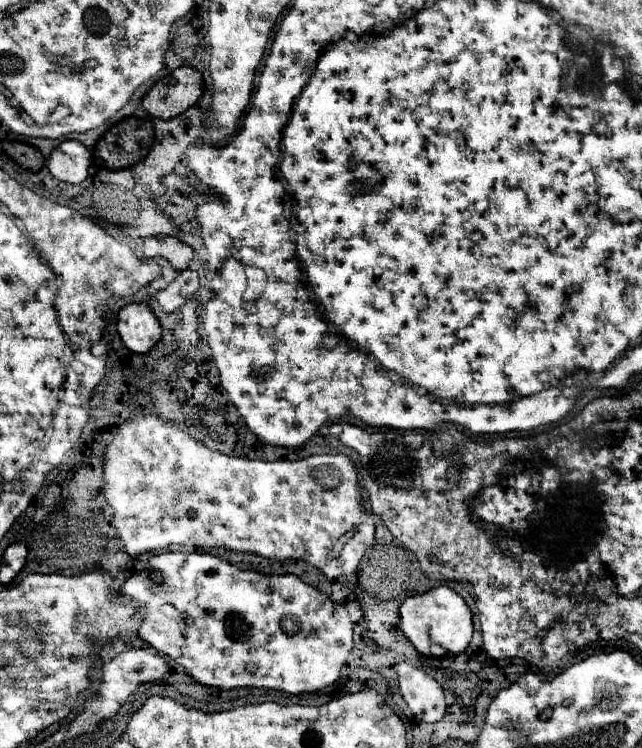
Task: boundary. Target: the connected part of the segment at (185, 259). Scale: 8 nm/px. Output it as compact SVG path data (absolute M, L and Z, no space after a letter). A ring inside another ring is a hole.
M155 235L155 237L145 239L143 255L145 257L163 257L173 265L173 269L185 271L193 257L193 249L175 237Z

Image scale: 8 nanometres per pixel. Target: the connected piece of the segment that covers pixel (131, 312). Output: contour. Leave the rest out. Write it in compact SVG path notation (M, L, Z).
M131 303L119 311L117 331L133 353L147 353L161 339L161 325L145 303Z

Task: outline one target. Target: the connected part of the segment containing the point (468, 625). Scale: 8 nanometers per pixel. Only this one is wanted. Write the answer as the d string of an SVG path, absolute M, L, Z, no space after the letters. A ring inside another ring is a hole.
M447 585L435 587L421 595L407 597L399 607L399 617L401 617L401 631L415 645L415 649L425 657L429 657L429 647L433 643L441 645L449 655L463 653L473 635L473 621L467 603Z

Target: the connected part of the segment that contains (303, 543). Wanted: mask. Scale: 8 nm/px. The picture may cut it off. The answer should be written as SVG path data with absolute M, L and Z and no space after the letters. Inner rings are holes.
M139 413L131 421L121 425L117 437L105 449L103 463L105 463L103 465L103 473L105 473L105 499L115 509L113 525L115 525L121 541L125 545L125 551L131 557L137 557L137 555L141 555L145 551L155 551L159 547L167 547L171 543L203 547L203 549L225 547L225 549L231 549L231 551L255 553L255 555L261 555L261 557L267 557L267 559L275 559L275 561L301 559L301 561L307 561L313 567L321 569L329 579L337 579L337 577L355 573L363 553L375 541L375 519L367 513L367 509L365 509L365 505L361 501L361 487L359 487L359 481L357 481L355 465L351 463L351 459L347 455L311 455L311 457L299 459L299 461L273 461L273 463L253 461L253 459L245 459L245 457L229 457L229 455L223 455L219 451L211 451L209 447L205 447L203 443L195 441L187 433L179 431L173 423L165 423L159 417L155 417L155 415Z

